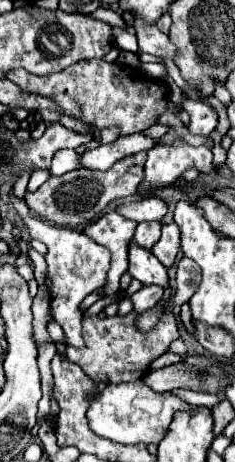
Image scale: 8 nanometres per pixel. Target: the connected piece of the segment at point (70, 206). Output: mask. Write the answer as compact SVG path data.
M137 153L121 159L107 171L87 171L77 169L61 177L49 177L37 191L25 193L27 207L43 221L49 221L59 227L83 227L93 223L113 201L135 195L139 183L143 181L143 165L147 153Z

